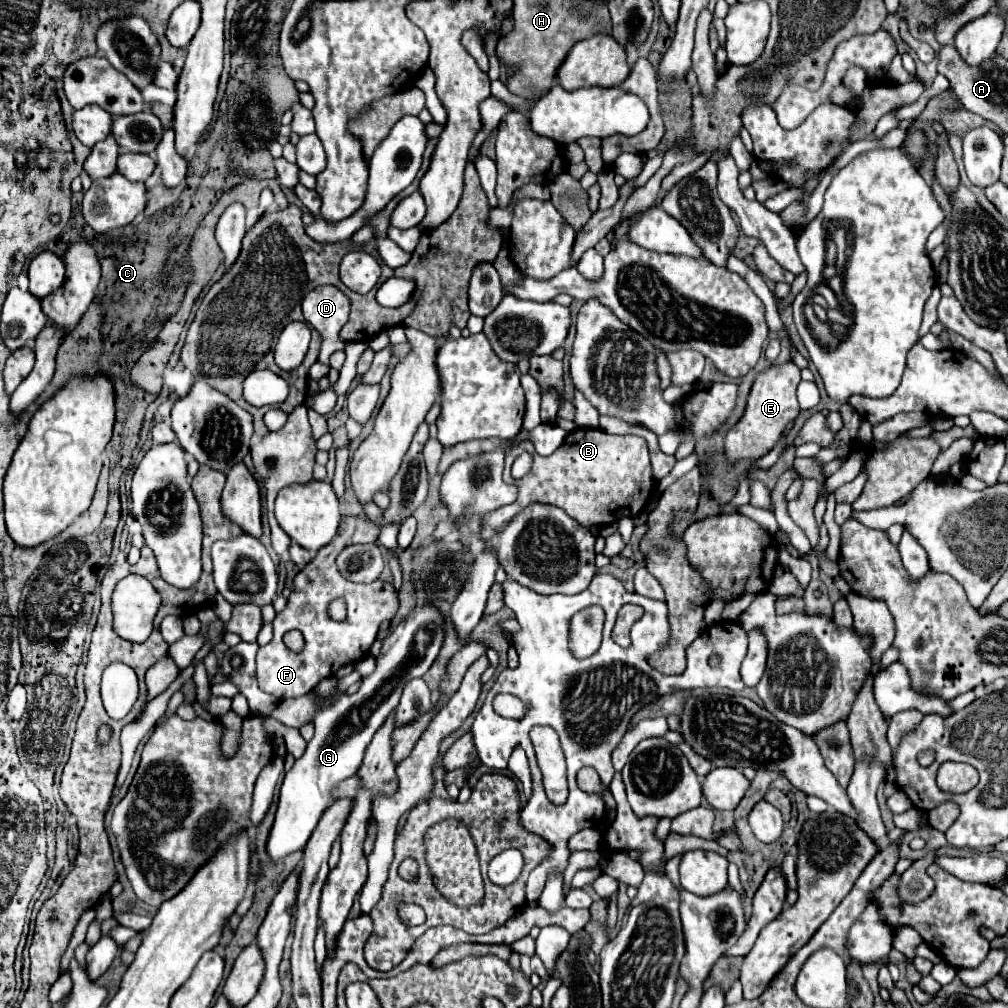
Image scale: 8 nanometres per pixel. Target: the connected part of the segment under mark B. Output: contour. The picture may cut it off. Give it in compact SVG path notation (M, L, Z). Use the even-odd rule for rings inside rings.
M576 428L568 434L566 442L550 456L540 456L534 452L534 446L530 440L500 440L500 438L488 438L488 440L472 440L464 444L456 444L448 450L444 450L442 464L452 464L458 458L468 458L484 452L492 452L504 448L506 462L504 472L510 484L518 488L518 498L502 506L498 510L492 510L482 516L482 531L485 538L490 538L496 528L504 526L504 522L510 522L516 512L520 512L524 506L532 502L544 502L560 506L566 514L570 514L576 522L580 522L584 528L588 526L606 526L612 524L624 516L638 516L638 512L644 508L652 488L654 478L650 474L650 458L648 458L648 446L644 438L640 436L614 436L604 430L584 430ZM530 452L534 456L534 468L520 480L514 480L510 476L512 462L522 454Z

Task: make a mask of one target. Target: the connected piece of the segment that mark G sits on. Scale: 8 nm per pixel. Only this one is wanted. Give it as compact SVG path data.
M418 604L414 612L404 618L384 640L380 656L376 658L376 672L362 680L360 690L352 696L340 696L332 706L322 708L320 714L314 716L314 740L308 742L306 752L294 762L280 788L278 810L270 838L266 842L266 852L272 862L304 850L312 830L316 828L316 822L332 802L332 790L358 772L372 734L380 728L384 716L388 716L398 706L402 686L414 678L424 676L424 672L436 660L440 646L442 614L438 614L438 610L434 610L432 606Z

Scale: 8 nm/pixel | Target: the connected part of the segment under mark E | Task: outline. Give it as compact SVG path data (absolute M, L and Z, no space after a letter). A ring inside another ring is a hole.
M790 360L782 366L772 366L772 372L762 372L752 384L750 398L742 420L726 434L726 454L730 460L760 458L772 450L784 428L798 416L796 386L800 382L800 368Z

